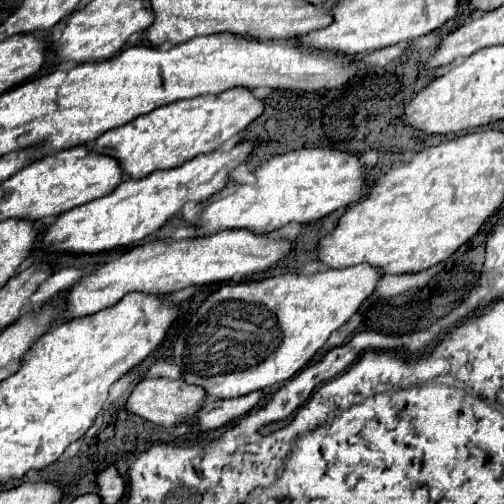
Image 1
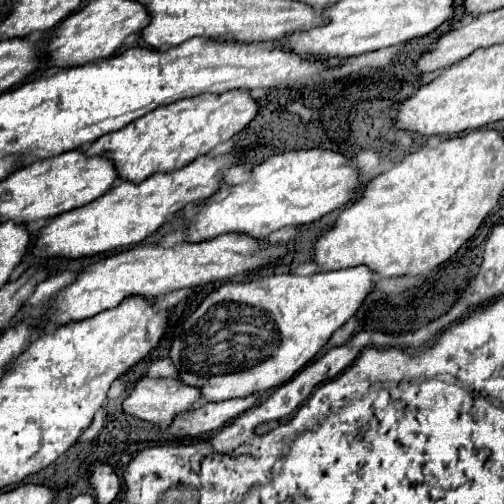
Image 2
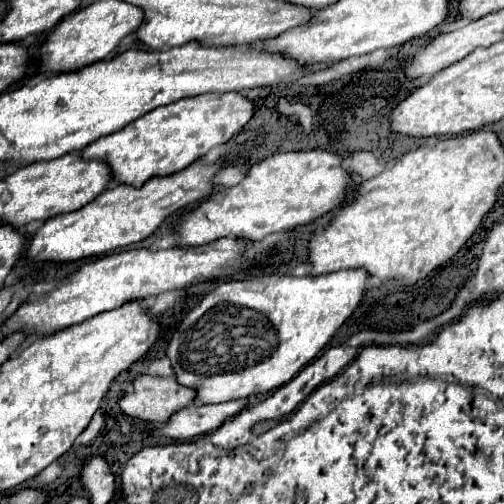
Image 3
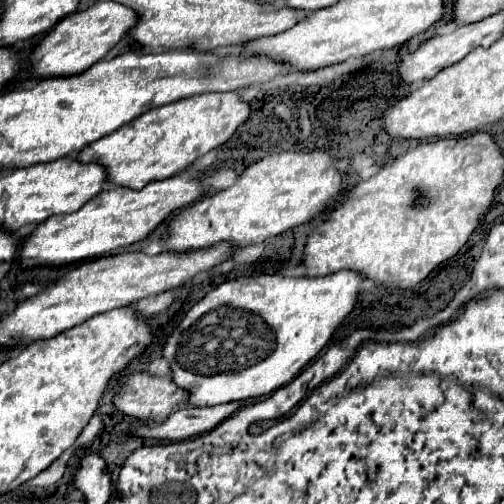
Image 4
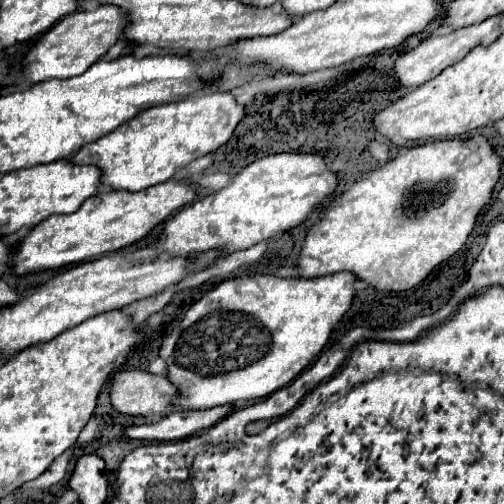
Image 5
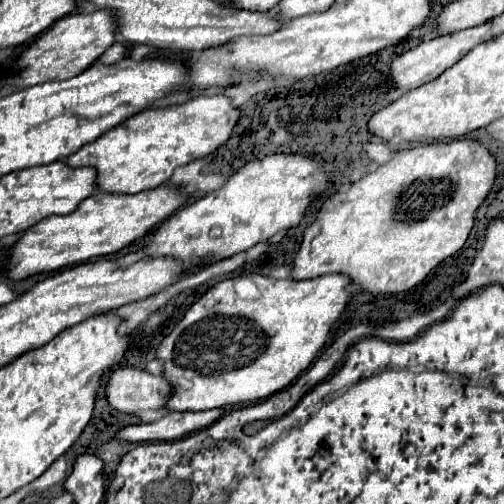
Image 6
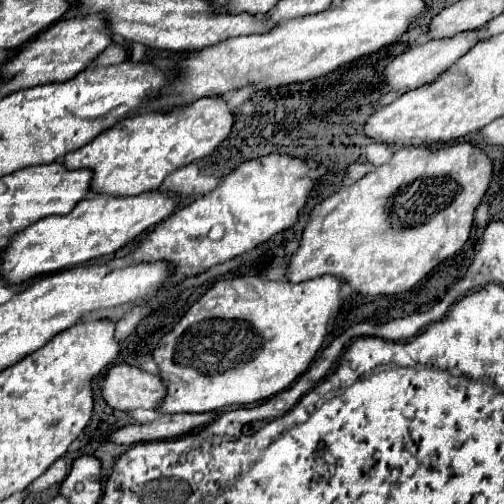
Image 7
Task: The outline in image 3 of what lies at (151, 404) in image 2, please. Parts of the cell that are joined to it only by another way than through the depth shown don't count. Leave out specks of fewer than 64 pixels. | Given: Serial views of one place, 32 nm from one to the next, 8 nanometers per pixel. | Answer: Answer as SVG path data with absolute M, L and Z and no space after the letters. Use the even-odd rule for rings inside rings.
M140 374L132 380L132 388L118 400L118 406L124 414L146 420L146 422L156 422L156 424L164 424L166 420L170 420L170 416L182 408L186 408L188 404L192 404L196 392L190 388L182 388L172 376L168 378L158 378L158 376L148 376L148 374Z

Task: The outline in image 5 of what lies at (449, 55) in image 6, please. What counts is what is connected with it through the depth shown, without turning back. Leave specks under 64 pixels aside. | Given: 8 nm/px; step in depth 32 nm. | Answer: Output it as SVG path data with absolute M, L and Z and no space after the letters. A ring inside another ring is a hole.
M494 16L494 18L484 20L482 24L460 28L460 30L454 30L454 32L450 32L446 36L432 36L432 38L424 40L416 50L408 50L402 56L398 56L396 62L394 62L394 74L396 74L396 78L400 82L400 86L404 86L404 88L416 88L416 86L420 86L420 84L436 78L444 68L460 62L478 44L484 44L484 46L492 44L500 36L498 20L500 20L500 16Z

